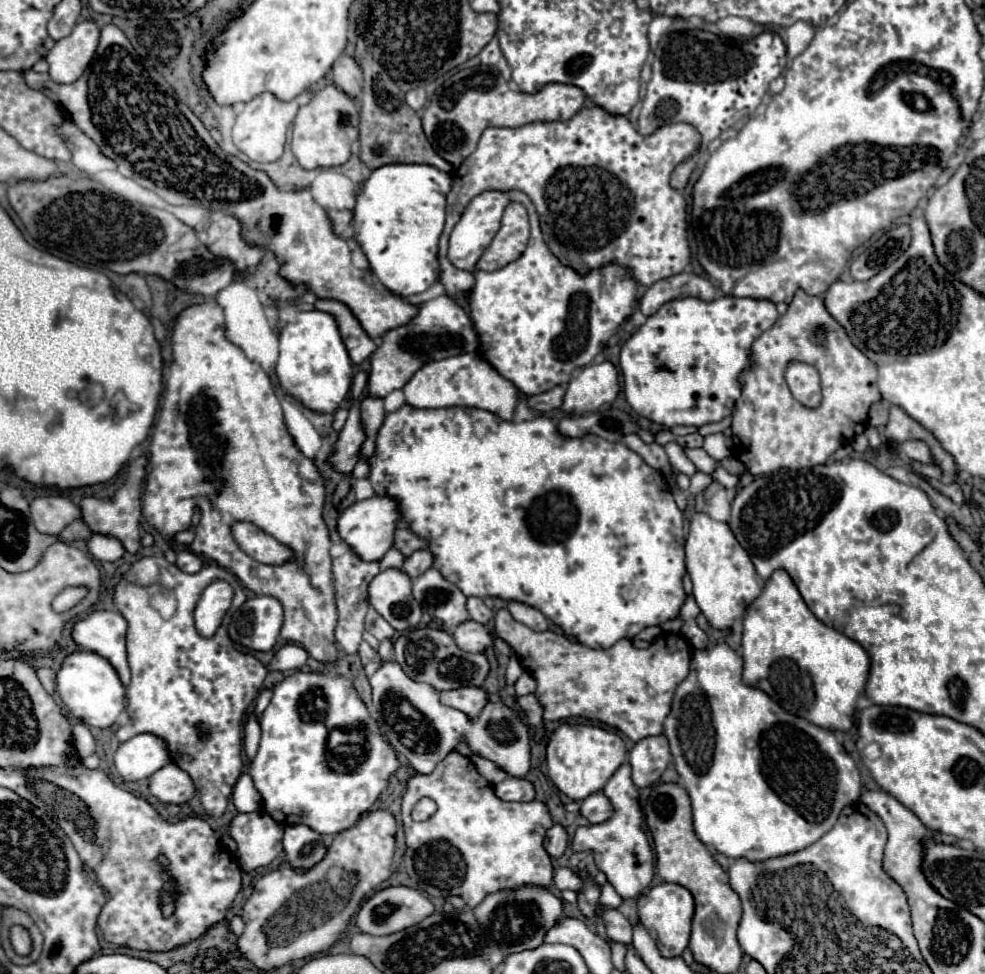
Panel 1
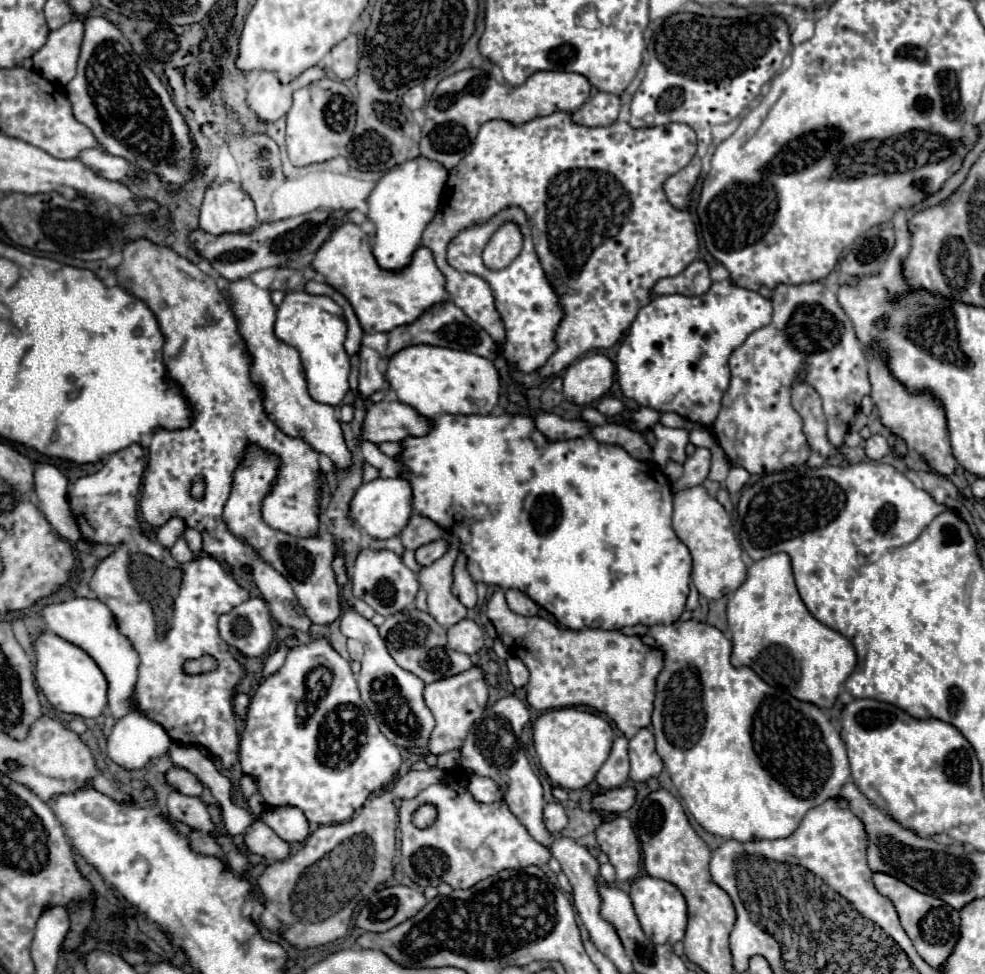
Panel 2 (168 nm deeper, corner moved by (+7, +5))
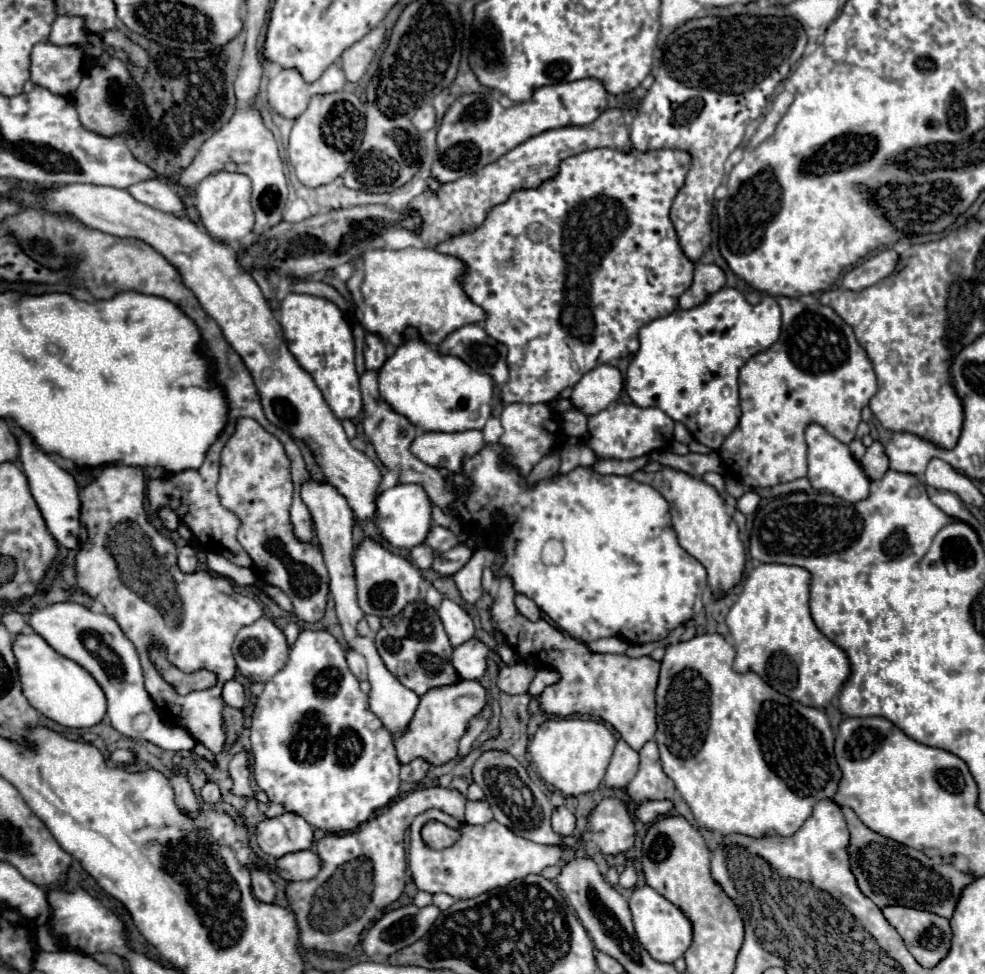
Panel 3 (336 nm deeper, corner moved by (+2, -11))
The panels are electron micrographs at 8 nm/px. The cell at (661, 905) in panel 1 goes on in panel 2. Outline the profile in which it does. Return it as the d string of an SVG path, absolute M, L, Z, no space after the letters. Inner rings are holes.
M651 876L637 878L631 884L629 896L633 902L635 914L641 922L641 928L653 944L675 944L675 942L683 940L685 926L687 926L687 904L685 904L683 894L673 884L669 884L665 880L651 878Z

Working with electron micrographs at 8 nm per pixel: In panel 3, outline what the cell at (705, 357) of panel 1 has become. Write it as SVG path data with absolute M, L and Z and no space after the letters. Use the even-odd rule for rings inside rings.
M722 288L696 308L676 308L670 316L656 318L640 330L640 350L628 366L626 392L636 406L656 406L664 410L672 420L682 422L700 444L708 446L710 450L718 450L740 422L738 370L754 354L768 350L778 340L780 324L780 308L774 298L764 296L760 304L752 306L736 288Z

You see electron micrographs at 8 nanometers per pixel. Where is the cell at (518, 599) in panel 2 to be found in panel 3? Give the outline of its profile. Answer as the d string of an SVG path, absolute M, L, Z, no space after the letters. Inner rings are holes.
M516 594L514 602L516 602L518 612L524 614L526 618L530 618L530 620L538 620L538 618L540 618L540 608L538 608L528 596L524 596L524 594Z

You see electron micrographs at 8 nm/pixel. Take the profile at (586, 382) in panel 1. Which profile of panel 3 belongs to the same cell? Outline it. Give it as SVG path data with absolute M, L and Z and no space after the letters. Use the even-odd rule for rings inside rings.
M600 364L586 372L572 390L572 404L586 416L598 414L618 400L624 380L616 366Z

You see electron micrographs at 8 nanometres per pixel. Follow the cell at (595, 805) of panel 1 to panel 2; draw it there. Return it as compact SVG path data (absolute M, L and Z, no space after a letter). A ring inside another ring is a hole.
M615 788L609 792L597 792L591 800L595 810L603 810L603 812L613 812L613 814L621 814L625 810L629 810L635 802L635 790L633 788Z

